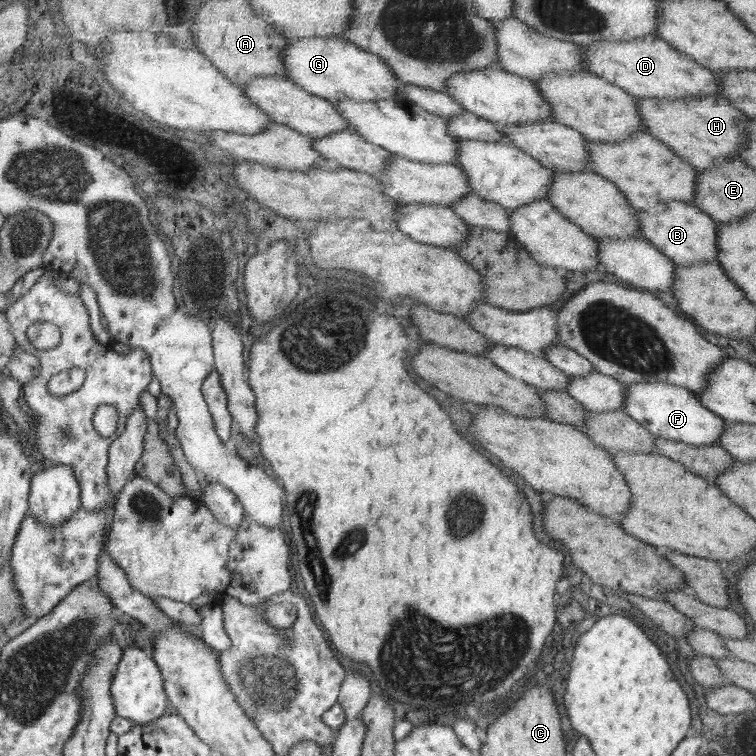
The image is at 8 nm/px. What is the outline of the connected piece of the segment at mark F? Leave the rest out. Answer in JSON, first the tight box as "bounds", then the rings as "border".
{"bounds":[623,382,725,446],"border":[[[634,382],[624,385],[628,392],[628,402],[623,406],[623,413],[638,420],[655,437],[660,436],[695,446],[715,445],[720,440],[720,434],[724,432],[725,420],[705,410],[695,392],[677,385],[657,382]]]}

